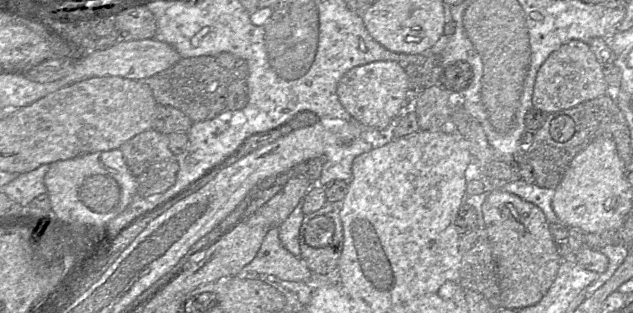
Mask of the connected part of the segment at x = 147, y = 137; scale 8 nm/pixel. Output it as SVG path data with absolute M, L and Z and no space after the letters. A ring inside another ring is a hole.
M149 129L126 141L118 149L122 151L125 163L137 182L138 195L146 197L164 193L175 184L179 164L169 149L167 134Z

